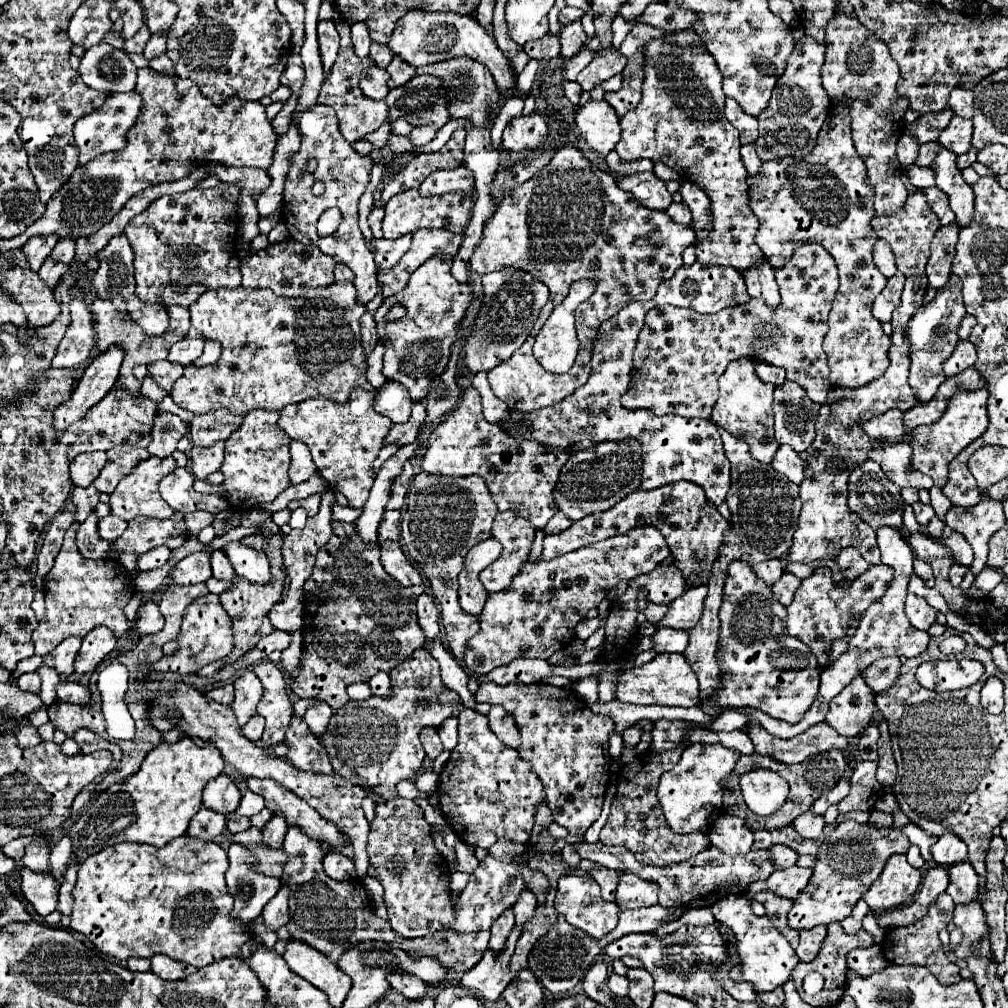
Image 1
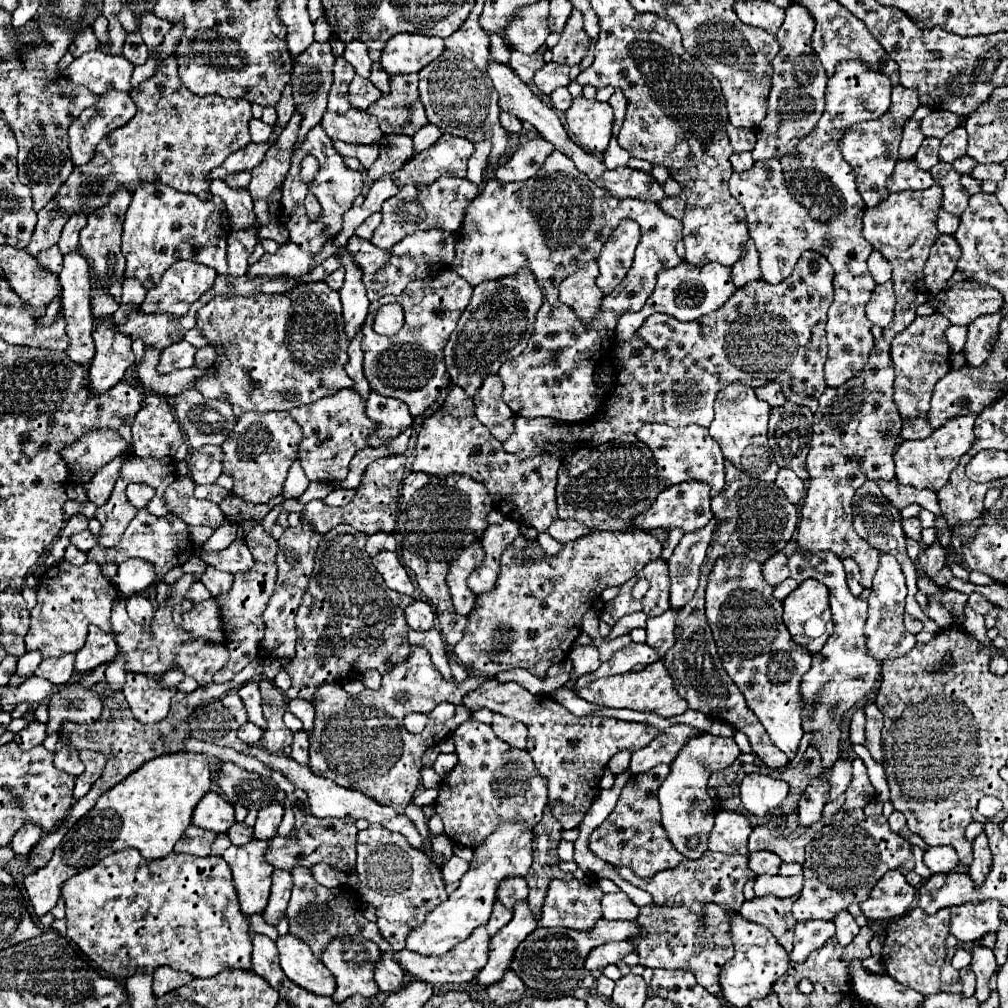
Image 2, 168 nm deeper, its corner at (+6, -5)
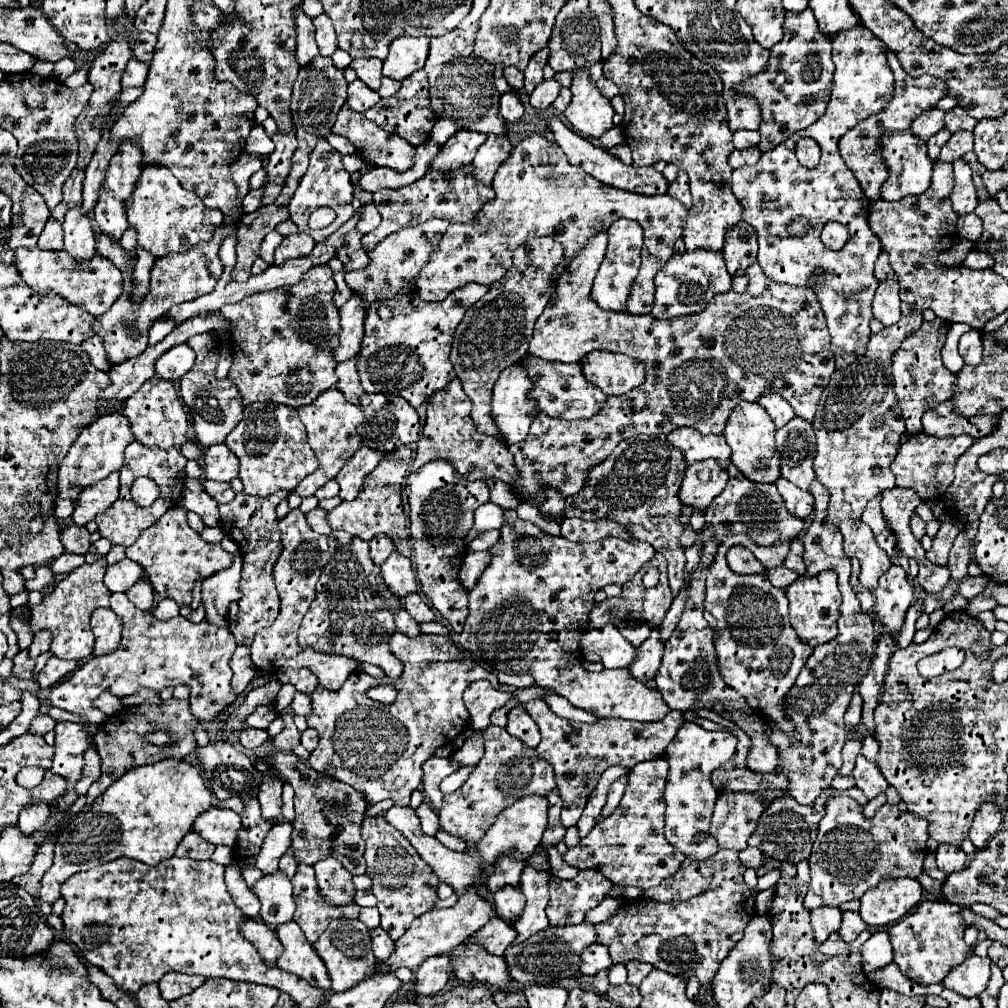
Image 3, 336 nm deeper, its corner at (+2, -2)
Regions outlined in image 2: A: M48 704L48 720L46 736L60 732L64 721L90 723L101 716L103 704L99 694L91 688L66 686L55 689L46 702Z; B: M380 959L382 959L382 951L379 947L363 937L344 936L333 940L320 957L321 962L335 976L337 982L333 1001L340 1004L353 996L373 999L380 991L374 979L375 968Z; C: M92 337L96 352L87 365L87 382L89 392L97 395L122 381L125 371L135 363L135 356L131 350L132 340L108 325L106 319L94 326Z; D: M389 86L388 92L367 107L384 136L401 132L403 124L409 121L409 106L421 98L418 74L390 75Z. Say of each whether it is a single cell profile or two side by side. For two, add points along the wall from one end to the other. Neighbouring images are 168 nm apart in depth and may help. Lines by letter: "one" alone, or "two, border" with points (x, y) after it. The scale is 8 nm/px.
A: one
B: one
C: one
D: one

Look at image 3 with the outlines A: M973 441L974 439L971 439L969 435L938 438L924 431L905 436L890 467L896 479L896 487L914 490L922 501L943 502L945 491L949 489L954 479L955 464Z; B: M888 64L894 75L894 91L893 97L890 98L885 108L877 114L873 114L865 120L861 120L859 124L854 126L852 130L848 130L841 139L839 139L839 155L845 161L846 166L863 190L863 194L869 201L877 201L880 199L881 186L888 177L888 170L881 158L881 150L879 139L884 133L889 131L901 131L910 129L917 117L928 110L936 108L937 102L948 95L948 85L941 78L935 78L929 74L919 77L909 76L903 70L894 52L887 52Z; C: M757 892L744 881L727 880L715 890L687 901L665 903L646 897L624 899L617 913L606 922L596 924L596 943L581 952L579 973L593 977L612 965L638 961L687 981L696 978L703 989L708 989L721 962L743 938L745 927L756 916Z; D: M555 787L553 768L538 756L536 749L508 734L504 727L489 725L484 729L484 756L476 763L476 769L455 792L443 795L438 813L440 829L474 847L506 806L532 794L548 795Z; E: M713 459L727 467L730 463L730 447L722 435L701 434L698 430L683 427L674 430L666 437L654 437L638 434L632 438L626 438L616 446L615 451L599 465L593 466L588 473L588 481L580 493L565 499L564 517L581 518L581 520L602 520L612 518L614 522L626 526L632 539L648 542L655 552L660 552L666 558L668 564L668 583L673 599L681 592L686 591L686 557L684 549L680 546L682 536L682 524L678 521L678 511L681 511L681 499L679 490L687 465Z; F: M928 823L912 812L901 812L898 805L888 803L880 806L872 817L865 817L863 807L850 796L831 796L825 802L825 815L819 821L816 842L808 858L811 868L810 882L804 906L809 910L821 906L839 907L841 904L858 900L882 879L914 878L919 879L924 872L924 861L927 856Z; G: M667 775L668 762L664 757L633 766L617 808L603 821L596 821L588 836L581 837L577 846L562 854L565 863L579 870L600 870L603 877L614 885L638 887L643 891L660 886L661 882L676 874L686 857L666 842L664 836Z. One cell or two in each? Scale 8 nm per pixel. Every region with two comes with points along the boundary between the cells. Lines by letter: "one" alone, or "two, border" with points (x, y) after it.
A: one
B: one
C: two, border (596, 943), (598, 942), (605, 946), (612, 964)
D: one
E: two, border (666, 437), (669, 442), (682, 452), (688, 464)
F: one
G: one

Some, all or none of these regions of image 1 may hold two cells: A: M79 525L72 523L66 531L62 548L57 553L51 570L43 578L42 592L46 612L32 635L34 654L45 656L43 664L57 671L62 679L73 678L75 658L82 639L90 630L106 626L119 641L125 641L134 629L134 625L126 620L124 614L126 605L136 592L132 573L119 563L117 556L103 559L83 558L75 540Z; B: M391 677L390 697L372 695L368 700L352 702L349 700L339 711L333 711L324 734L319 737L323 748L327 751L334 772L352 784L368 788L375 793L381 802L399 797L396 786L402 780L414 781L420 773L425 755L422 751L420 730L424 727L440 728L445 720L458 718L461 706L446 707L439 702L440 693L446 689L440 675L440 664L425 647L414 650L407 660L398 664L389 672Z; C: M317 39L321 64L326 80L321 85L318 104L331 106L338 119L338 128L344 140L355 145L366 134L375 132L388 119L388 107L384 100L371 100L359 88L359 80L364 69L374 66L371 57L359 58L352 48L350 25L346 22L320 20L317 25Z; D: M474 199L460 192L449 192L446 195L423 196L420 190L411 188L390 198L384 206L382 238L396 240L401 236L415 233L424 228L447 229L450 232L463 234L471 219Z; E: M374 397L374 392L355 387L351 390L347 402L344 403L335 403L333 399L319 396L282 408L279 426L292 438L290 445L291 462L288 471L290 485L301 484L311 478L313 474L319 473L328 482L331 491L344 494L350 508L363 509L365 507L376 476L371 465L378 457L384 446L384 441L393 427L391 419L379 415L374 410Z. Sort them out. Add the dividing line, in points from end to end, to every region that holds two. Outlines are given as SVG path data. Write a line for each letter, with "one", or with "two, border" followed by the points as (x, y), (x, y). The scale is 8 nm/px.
A: two, border (81, 639), (75, 635), (66, 637), (45, 656)
B: one
C: two, border (336, 23), (334, 29), (339, 36), (339, 47), (334, 63), (325, 76)
D: one
E: two, border (292, 440), (297, 439), (306, 446), (318, 472)

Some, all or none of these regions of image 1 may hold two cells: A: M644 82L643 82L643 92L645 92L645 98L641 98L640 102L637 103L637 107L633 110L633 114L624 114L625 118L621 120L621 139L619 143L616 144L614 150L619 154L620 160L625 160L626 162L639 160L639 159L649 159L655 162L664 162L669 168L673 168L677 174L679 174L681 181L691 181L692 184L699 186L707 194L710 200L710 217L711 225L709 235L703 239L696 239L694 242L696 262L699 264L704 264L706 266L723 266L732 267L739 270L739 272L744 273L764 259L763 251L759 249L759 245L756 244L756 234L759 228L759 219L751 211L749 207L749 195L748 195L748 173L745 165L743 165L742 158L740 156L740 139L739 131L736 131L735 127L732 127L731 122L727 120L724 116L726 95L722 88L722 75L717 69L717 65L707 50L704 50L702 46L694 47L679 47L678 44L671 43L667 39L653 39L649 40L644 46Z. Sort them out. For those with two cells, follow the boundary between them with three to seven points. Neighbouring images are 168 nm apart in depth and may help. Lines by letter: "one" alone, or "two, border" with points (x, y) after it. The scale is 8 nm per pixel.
A: one

